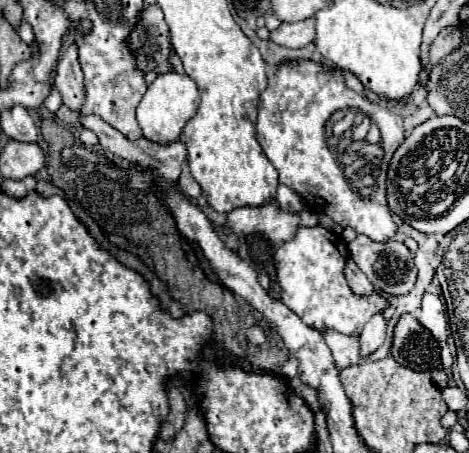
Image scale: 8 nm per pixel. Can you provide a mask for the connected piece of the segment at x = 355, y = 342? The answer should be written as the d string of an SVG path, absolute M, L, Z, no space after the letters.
M335 330L323 332L323 338L325 338L325 342L331 350L333 362L339 370L343 370L347 366L353 366L353 364L359 364L359 360L361 360L361 356L359 356L359 338L345 336L345 334L339 334Z

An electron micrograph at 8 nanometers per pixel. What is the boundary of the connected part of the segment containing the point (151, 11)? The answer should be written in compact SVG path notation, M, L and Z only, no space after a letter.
M145 4L133 26L127 46L135 56L135 66L143 74L173 72L169 54L173 50L169 40L169 26L163 20L159 4Z

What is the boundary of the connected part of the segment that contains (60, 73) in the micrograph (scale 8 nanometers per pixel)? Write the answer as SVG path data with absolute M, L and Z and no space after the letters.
M69 46L67 52L61 56L61 60L57 64L55 86L61 94L63 104L69 110L79 112L83 106L83 100L85 100L85 82L83 82L79 58L77 58L77 46Z

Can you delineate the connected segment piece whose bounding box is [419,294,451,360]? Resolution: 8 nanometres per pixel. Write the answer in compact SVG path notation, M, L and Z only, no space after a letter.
M435 294L423 296L419 322L441 342L441 360L443 360L443 356L447 356L447 352L451 354L451 350L447 348L447 342L445 342L447 340L447 308L439 300L439 296L435 296Z

